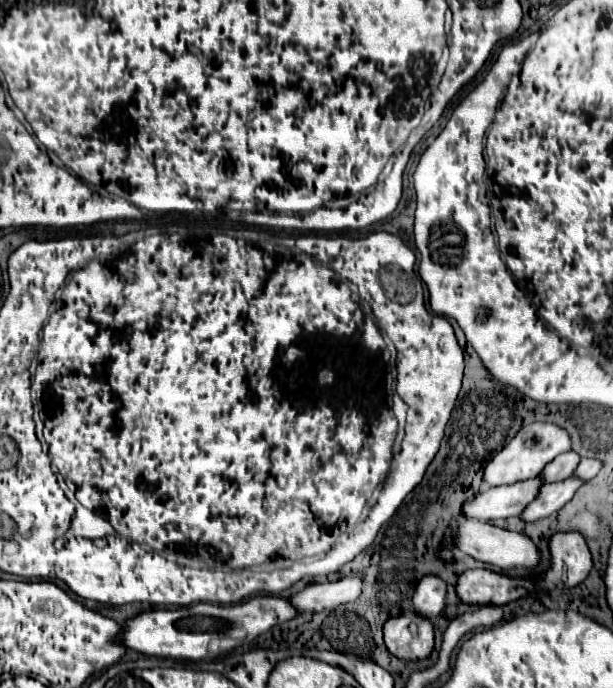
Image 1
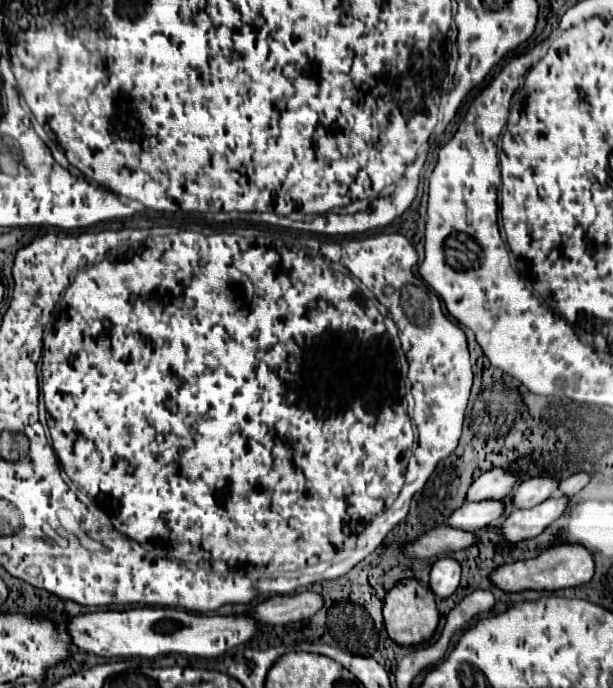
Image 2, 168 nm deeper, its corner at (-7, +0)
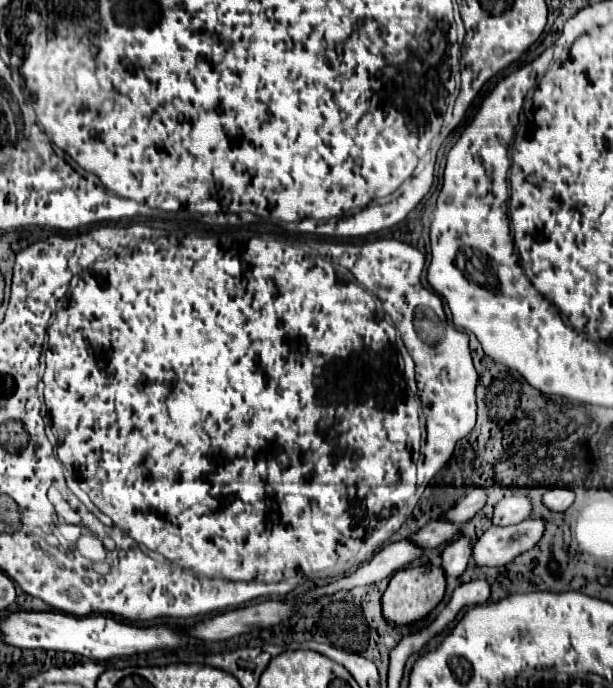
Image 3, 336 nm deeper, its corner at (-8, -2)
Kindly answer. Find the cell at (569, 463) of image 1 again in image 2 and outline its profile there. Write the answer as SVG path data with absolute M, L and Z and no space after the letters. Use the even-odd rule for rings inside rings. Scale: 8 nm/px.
M552 475L532 477L518 485L512 501L520 509L530 509L530 507L542 503L544 499L548 499L550 495L554 495L558 491L558 485L560 485L560 481Z

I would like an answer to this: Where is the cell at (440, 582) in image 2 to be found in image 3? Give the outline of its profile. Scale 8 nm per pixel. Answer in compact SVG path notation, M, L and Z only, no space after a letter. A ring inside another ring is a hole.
M459 535L457 539L453 539L451 543L445 545L445 549L443 549L445 575L451 575L451 577L463 575L463 571L467 569L469 557L471 557L471 547L473 547L473 543L467 535Z

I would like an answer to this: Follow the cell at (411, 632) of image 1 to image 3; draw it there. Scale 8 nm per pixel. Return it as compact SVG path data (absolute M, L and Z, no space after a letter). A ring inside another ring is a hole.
M421 565L401 569L391 577L389 587L383 595L383 615L387 621L397 625L413 623L429 615L429 611L435 609L435 605L443 599L443 593L445 593L445 571L441 571L441 567Z

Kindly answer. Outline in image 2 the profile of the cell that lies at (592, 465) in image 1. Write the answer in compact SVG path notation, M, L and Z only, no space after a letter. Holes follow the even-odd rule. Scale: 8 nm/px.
M586 471L574 473L560 483L560 493L566 497L574 497L582 487L588 485L588 481L590 481L590 473L586 473Z

